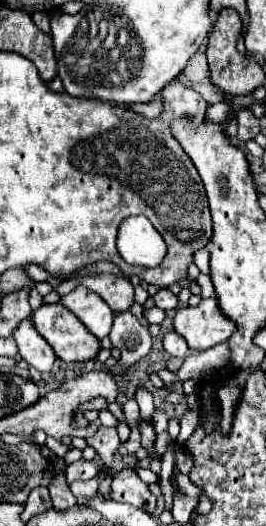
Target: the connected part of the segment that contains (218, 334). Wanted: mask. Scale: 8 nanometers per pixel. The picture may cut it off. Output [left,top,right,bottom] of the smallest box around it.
[173,297,237,351]

